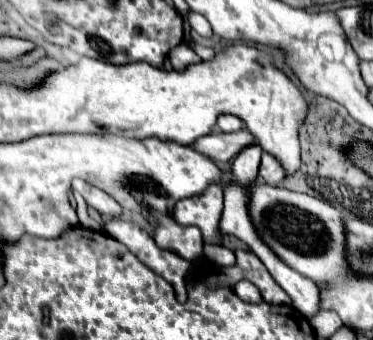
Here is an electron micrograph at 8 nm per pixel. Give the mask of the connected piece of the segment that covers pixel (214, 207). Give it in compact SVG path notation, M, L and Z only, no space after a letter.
M209 186L201 196L179 200L173 208L173 216L179 224L191 224L201 228L205 244L219 244L217 224L223 210L223 190L219 186Z

